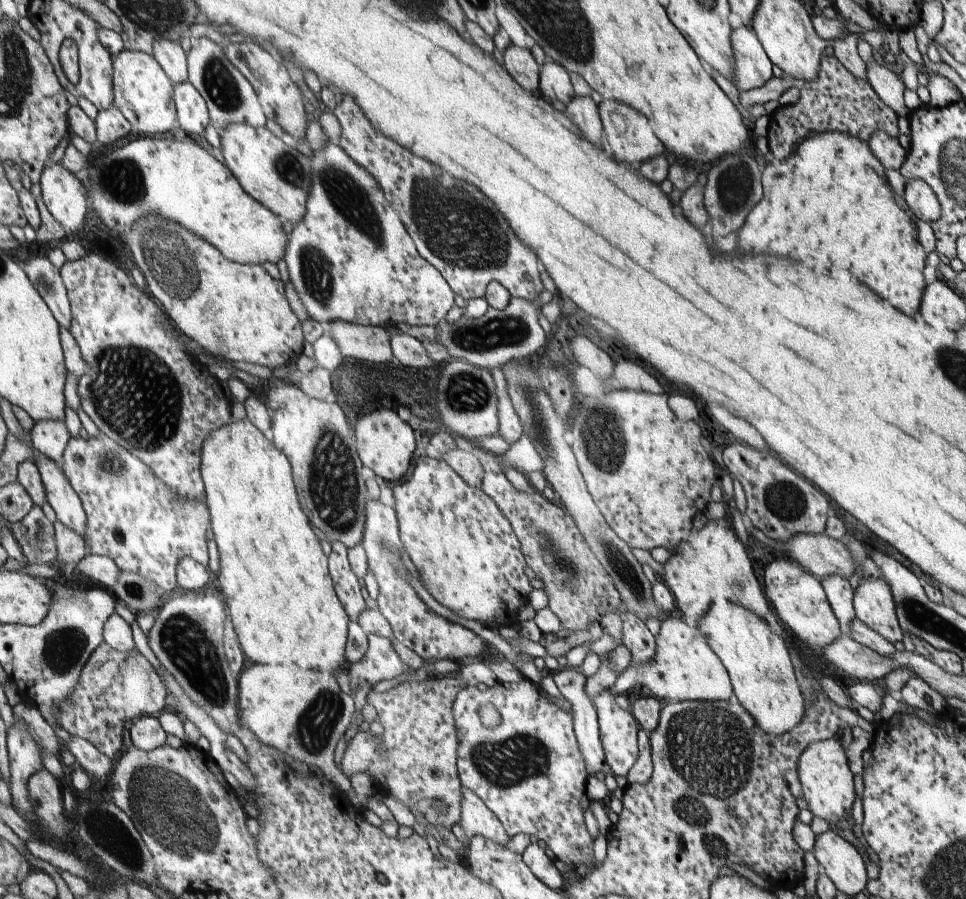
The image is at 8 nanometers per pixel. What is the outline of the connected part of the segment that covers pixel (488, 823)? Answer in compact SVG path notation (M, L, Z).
M463 789L462 794L462 816L459 825L464 830L465 840L470 842L474 836L481 835L499 846L509 846L510 837L486 804L470 790Z

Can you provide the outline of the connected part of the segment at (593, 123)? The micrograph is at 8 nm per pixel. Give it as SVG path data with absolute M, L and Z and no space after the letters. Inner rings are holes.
M575 95L566 105L566 114L570 120L580 128L582 136L594 144L600 146L602 142L602 121L598 114L598 104L589 96Z

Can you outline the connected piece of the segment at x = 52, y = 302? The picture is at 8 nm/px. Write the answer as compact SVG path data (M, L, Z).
M34 256L30 260L25 259L24 269L27 270L29 279L39 290L43 300L49 305L55 320L63 328L70 329L73 315L59 270L44 256Z

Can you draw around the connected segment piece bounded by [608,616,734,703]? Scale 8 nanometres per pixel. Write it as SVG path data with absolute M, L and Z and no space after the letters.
M664 616L660 625L658 636L655 637L656 653L648 662L636 668L636 664L630 664L629 668L619 677L615 684L608 690L613 696L630 695L643 691L658 698L660 702L683 701L728 701L734 697L734 688L731 678L723 661L712 650L709 641L702 636L700 629L687 620Z

